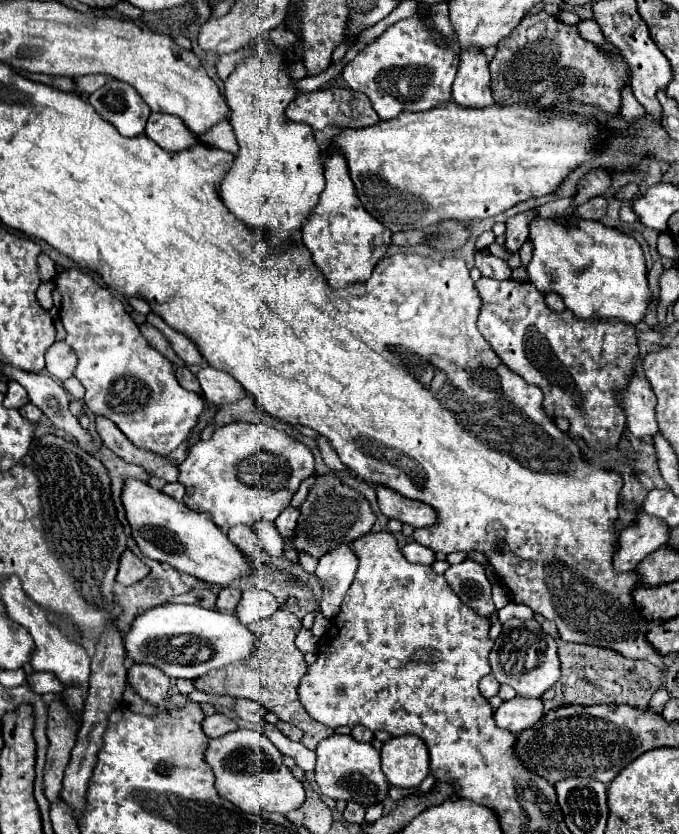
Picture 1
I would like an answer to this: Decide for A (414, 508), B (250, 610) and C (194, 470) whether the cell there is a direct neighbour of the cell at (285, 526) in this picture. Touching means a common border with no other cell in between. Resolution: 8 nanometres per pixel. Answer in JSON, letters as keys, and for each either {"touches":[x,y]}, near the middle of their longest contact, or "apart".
{"A":"apart","B":"apart","C":{"touches":[281,511]}}

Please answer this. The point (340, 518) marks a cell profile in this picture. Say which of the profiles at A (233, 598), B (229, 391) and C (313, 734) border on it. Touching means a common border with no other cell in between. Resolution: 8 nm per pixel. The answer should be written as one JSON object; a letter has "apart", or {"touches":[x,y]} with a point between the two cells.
{"A":"apart","B":"apart","C":"apart"}

